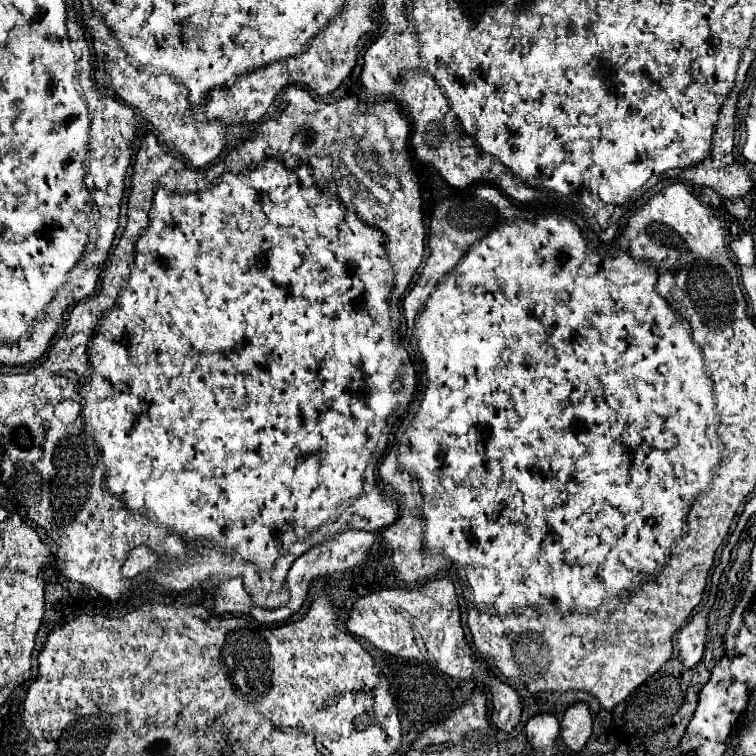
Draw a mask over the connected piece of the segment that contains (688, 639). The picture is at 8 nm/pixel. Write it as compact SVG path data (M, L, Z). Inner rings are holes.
M704 605L678 635L680 659L686 667L694 667L702 659L702 653L704 653L704 647L706 647L708 611L710 611L710 605ZM702 635L704 635L704 641L702 641Z

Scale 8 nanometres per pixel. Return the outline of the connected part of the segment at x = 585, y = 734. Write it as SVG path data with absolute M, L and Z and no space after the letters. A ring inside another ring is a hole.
M574 703L562 717L560 737L572 751L580 751L592 735L592 715L586 703Z

